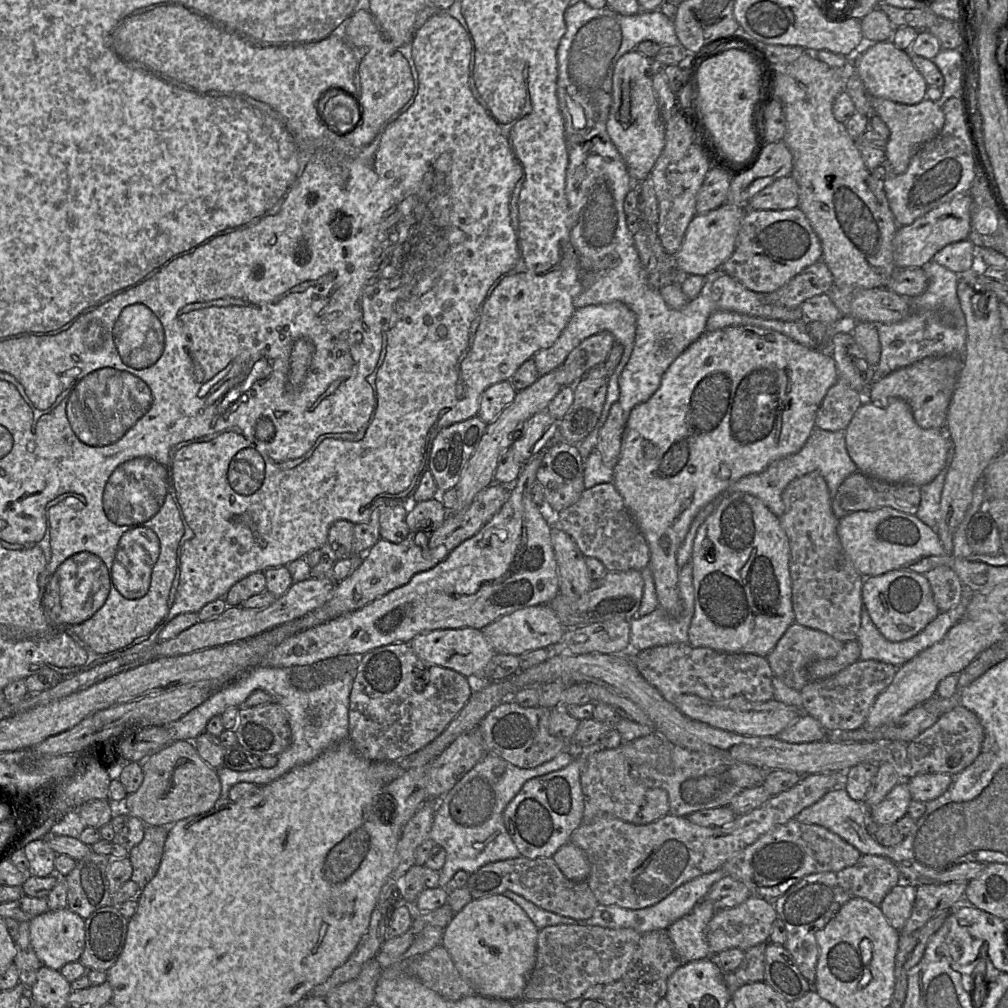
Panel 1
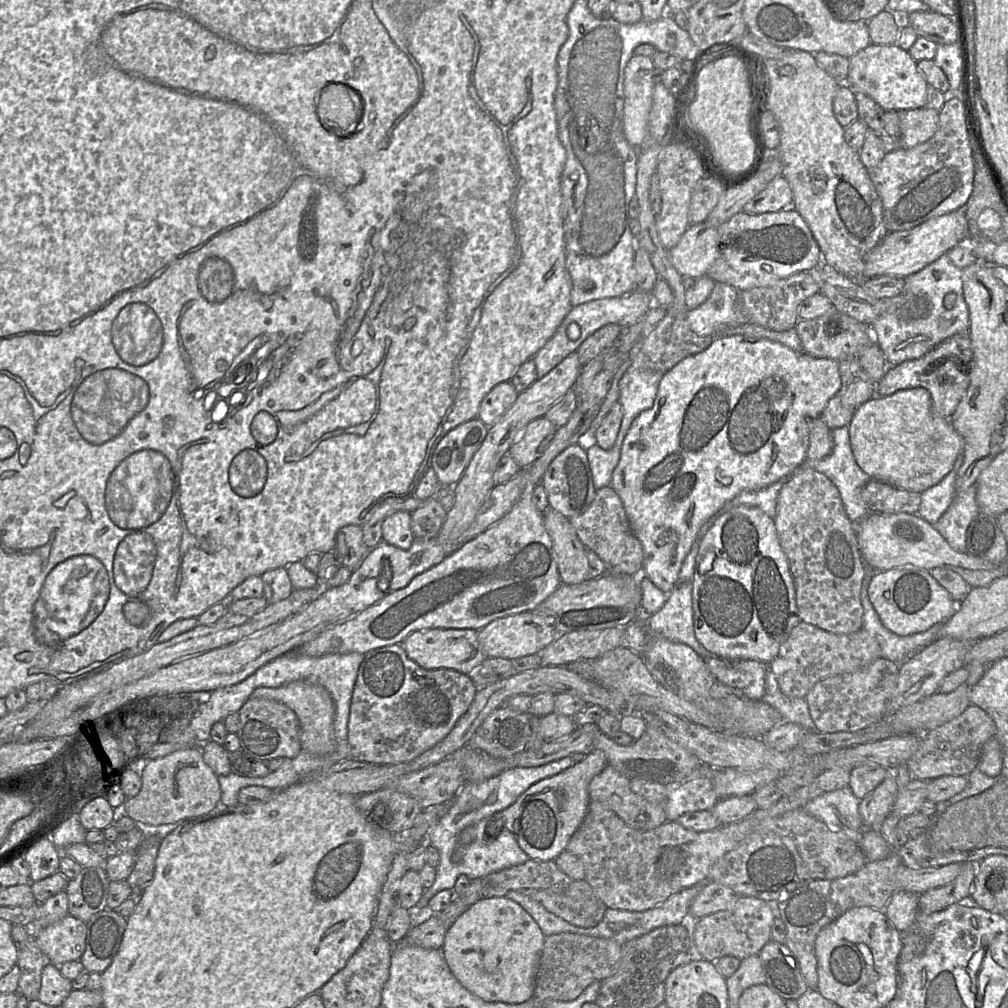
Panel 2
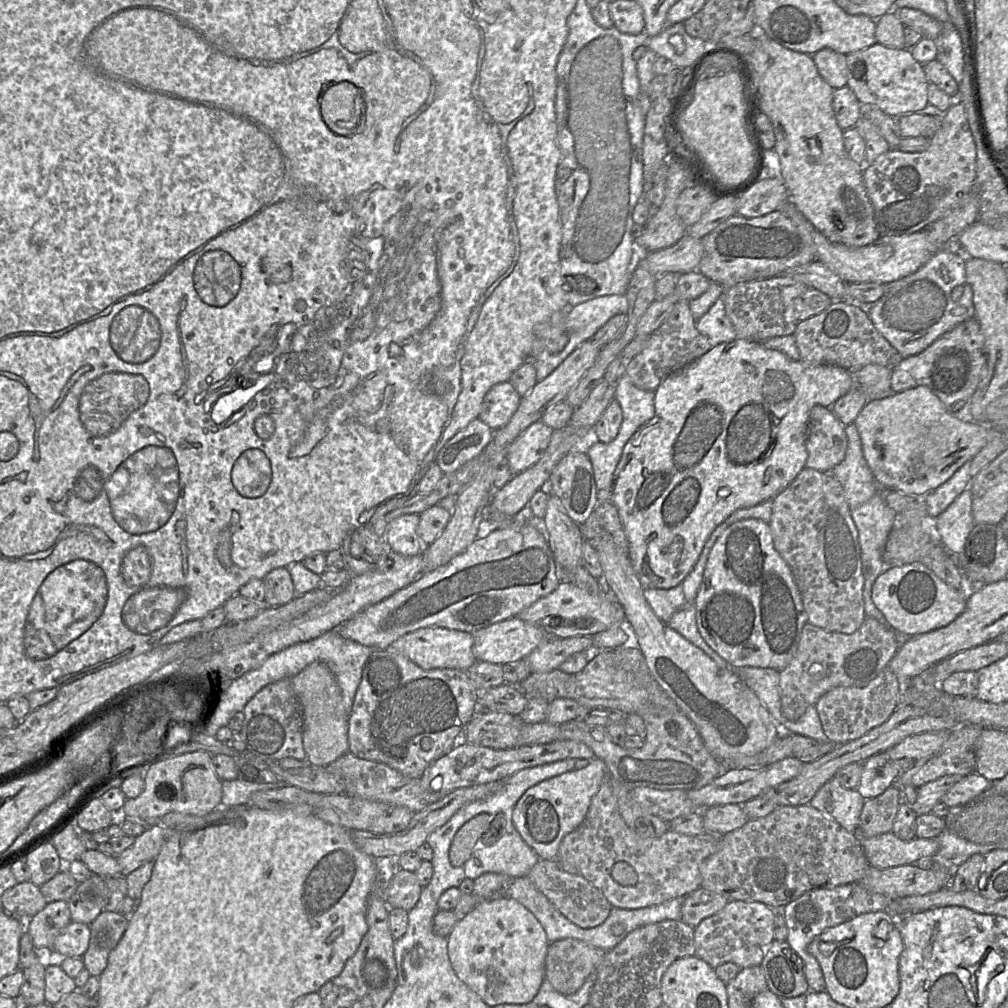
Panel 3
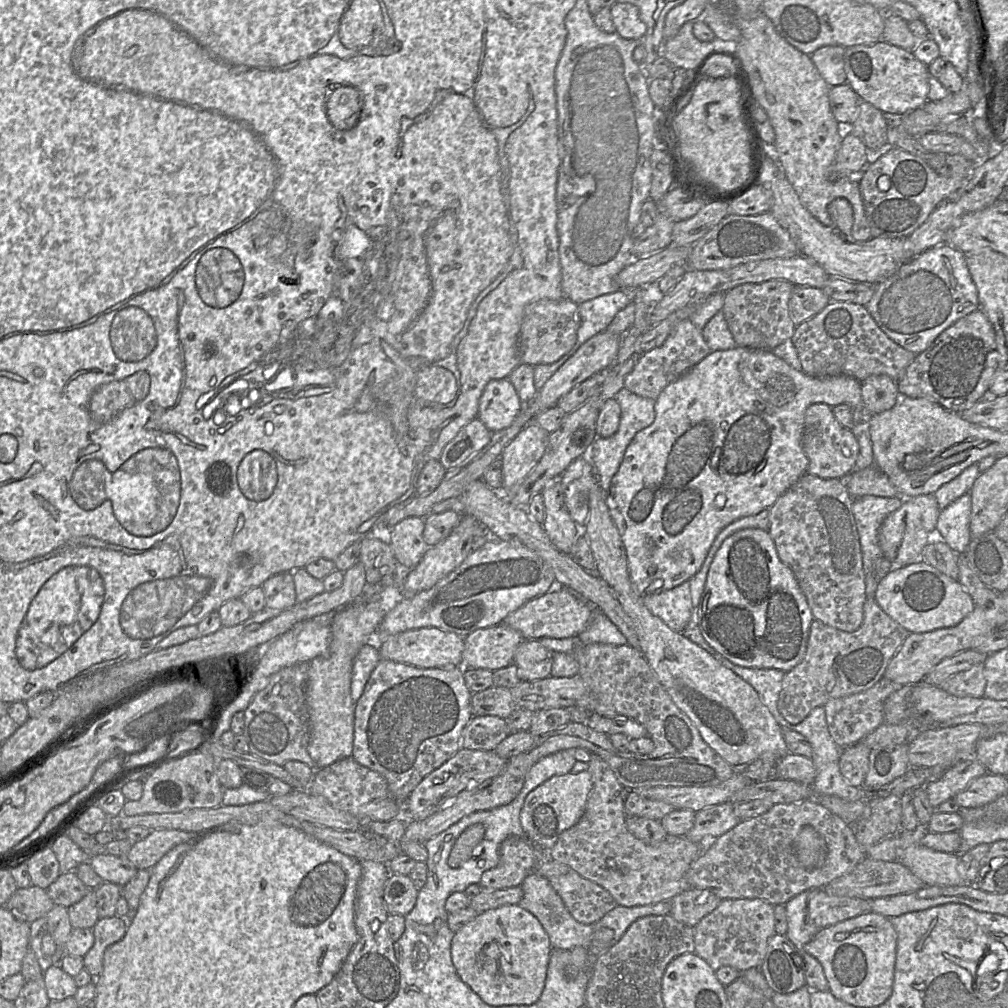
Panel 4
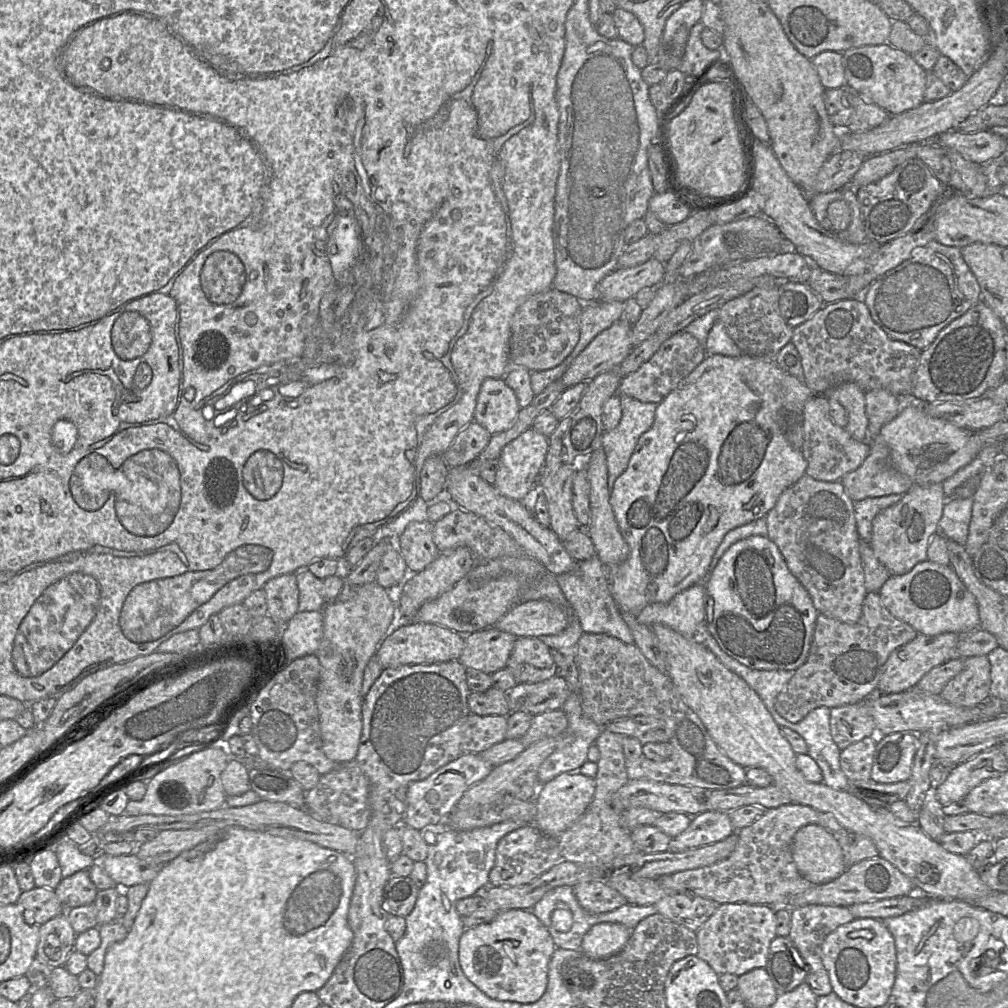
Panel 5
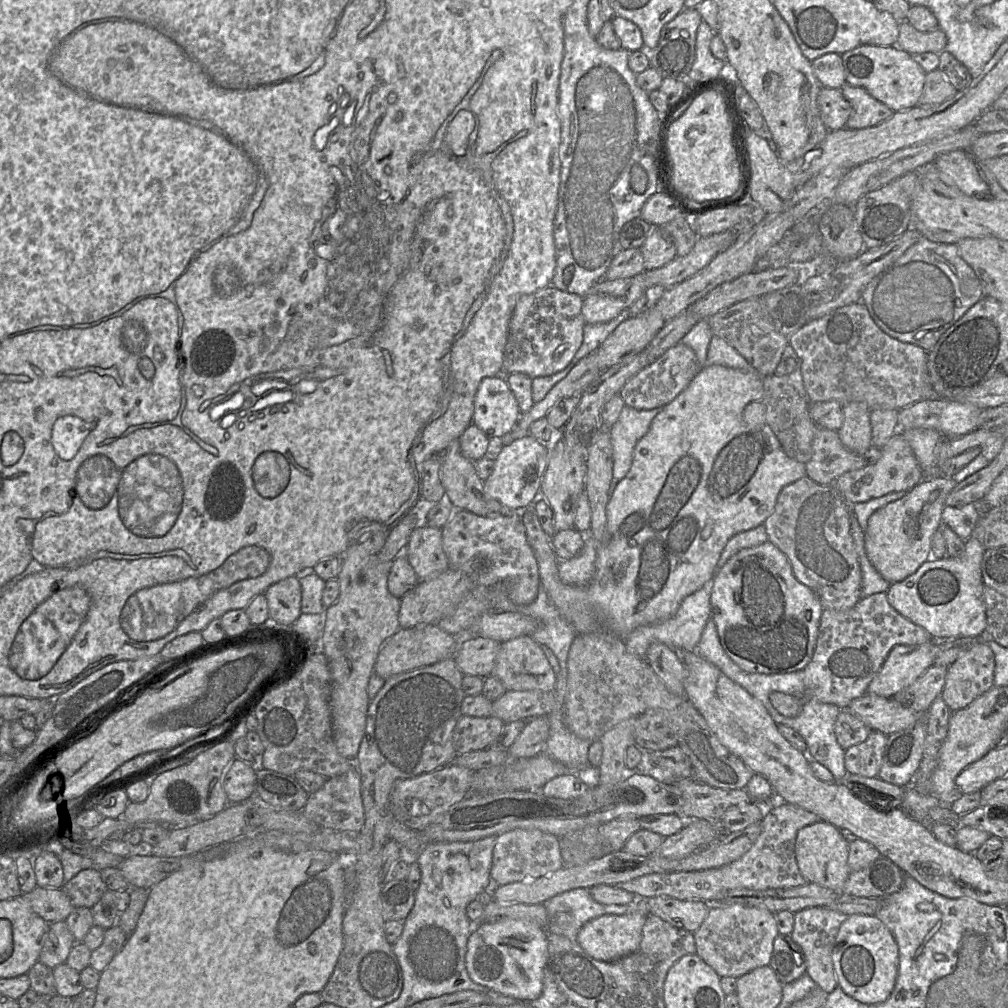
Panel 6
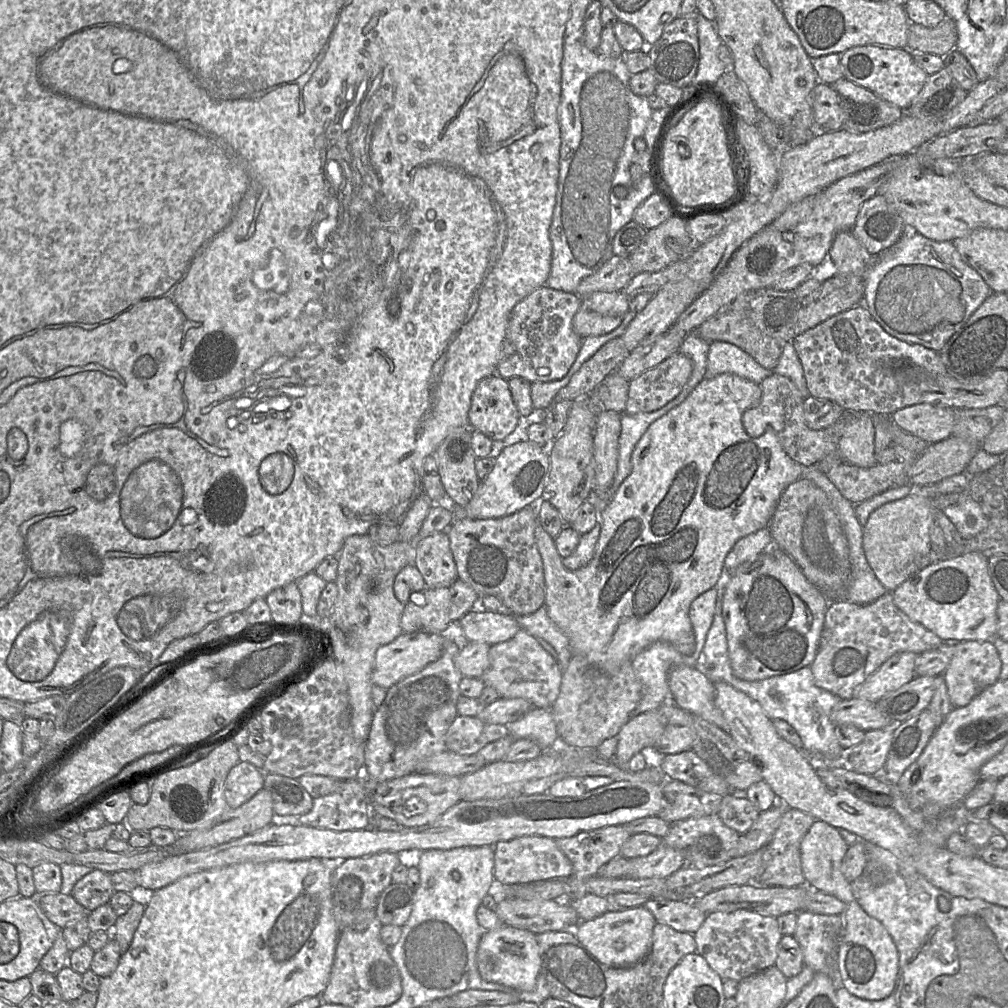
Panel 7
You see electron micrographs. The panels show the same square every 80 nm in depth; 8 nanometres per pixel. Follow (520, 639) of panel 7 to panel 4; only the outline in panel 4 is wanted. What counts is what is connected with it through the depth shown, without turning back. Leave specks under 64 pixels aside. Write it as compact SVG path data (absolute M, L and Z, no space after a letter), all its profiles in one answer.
M524 639L515 651L513 664L521 681L535 681L549 677L554 651L547 649L539 640Z

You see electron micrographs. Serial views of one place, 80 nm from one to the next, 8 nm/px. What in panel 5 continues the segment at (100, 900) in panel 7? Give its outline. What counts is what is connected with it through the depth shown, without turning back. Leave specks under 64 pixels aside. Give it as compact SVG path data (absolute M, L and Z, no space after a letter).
M81 870L62 878L54 892L64 909L70 909L93 903L98 889L91 881L88 871Z

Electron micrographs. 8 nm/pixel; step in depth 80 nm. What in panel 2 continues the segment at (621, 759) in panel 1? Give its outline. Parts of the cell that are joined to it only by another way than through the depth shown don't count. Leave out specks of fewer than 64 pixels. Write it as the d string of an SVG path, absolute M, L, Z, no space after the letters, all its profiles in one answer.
M609 764L592 778L588 785L588 794L590 802L606 804L635 830L652 830L667 821L661 805L651 803L634 793L630 780Z

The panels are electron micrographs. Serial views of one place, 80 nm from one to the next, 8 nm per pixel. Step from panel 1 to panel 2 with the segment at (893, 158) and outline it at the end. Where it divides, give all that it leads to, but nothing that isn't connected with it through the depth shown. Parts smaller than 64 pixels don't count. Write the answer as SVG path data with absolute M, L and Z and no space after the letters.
M922 107L899 110L901 149L911 149L928 141L939 127L939 111Z

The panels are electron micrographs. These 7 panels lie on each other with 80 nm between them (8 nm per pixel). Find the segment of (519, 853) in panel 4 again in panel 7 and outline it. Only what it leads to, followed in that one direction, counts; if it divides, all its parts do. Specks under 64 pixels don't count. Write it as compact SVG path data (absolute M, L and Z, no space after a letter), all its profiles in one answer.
M521 836L494 845L495 885L507 886L551 879L568 878L572 864L559 850L554 839L544 836Z

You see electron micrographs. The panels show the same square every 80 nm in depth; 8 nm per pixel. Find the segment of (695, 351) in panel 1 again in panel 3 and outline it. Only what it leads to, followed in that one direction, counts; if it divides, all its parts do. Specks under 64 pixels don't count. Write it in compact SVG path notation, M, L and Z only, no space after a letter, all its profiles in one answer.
M736 339L712 346L705 354L681 370L668 376L655 391L655 415L640 426L624 446L619 463L613 473L609 498L615 504L629 542L629 558L643 590L670 589L684 580L697 563L706 541L715 528L735 510L756 506L784 490L806 466L808 451L806 435L809 412L815 405L832 405L851 388L851 372L836 365L808 364L795 361L784 353L767 348L763 343Z

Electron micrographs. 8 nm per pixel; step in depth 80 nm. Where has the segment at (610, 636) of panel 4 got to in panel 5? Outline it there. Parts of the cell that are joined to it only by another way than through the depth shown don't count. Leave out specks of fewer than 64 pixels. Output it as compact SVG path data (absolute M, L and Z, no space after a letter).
M596 555L576 563L573 571L556 576L557 584L580 622L583 633L606 634L631 644L632 633L622 619L608 585L607 568Z

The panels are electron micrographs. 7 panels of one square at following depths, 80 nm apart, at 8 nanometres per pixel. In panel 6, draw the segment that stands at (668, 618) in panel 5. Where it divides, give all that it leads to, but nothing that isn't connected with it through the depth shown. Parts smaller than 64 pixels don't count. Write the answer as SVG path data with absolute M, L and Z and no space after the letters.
M713 579L706 582L703 588L687 596L681 602L673 617L658 623L643 625L636 628L628 637L623 639L628 651L638 657L646 659L646 651L654 642L664 643L674 650L696 650L704 627L711 618L710 595L712 586Z

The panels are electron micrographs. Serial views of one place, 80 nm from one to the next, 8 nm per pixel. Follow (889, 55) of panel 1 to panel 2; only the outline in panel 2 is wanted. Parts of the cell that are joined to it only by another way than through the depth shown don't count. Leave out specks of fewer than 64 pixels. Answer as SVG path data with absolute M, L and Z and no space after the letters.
M870 44L849 59L847 78L854 91L871 97L884 111L922 108L927 105L928 83L908 51L897 44Z

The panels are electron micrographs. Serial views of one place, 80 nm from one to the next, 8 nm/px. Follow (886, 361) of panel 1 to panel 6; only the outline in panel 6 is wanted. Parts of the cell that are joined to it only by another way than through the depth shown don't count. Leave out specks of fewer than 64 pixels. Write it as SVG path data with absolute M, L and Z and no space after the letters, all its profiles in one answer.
M921 237L868 283L861 302L874 323L888 336L929 352L941 335L984 296L981 281L961 257L957 244Z

